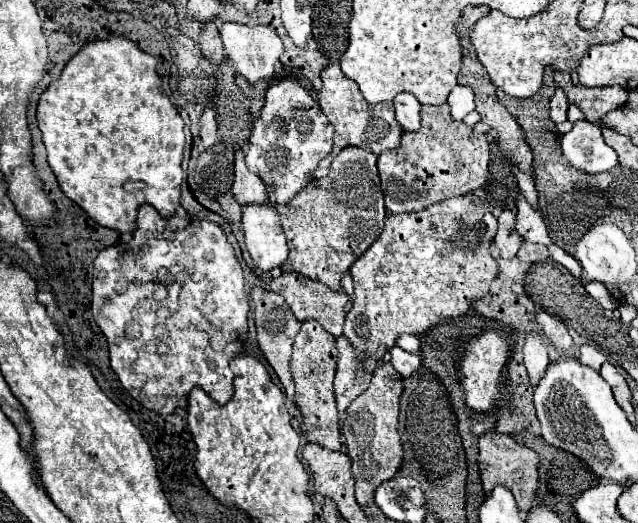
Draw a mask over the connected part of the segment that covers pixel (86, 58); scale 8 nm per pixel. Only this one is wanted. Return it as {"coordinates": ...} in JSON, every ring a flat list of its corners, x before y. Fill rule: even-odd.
{"coordinates":[[114,36,110,40,94,40,68,60,58,80,42,92,36,110,48,164,62,192,82,206,98,224,118,232,136,230,136,210,140,204,156,206,164,218,172,216,180,206,184,120,164,94,156,66,158,58,140,50,128,38],[129,181,141,181,146,186,142,190,127,191,124,185]]}

